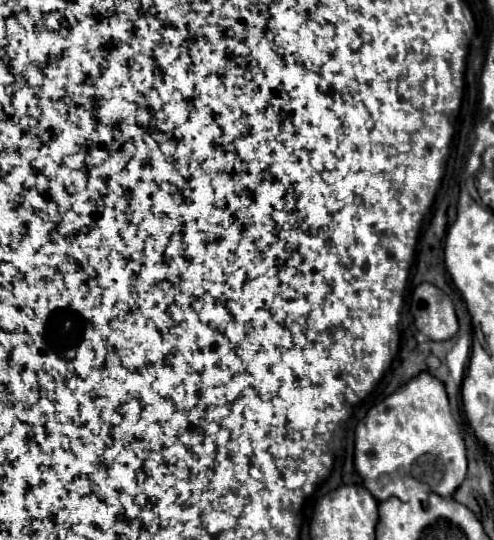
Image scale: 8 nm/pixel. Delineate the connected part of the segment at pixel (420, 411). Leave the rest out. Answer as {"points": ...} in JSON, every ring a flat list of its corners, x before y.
{"points":[[424,371,406,385,402,385,392,395,388,395,384,401,372,405,366,417,356,427,354,465,364,481,364,487,378,501,398,497,402,501,418,499,426,503,430,493,436,493,440,497,452,497,466,477,466,447,464,439,458,433,458,423,450,413,444,385,436,377]]}

